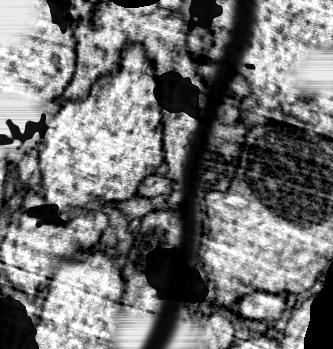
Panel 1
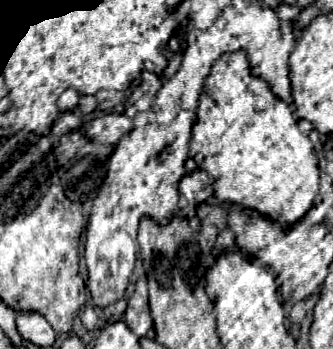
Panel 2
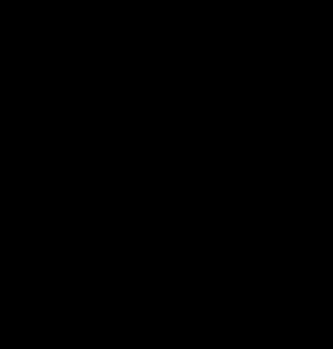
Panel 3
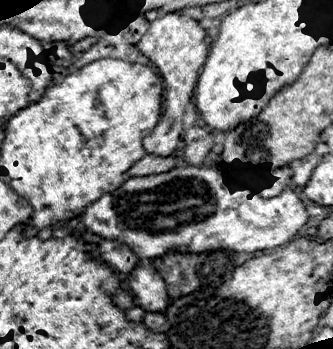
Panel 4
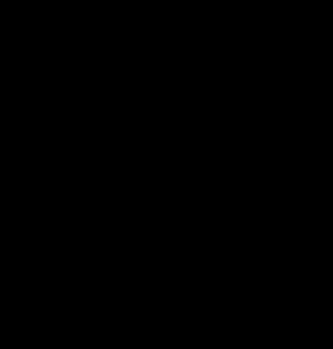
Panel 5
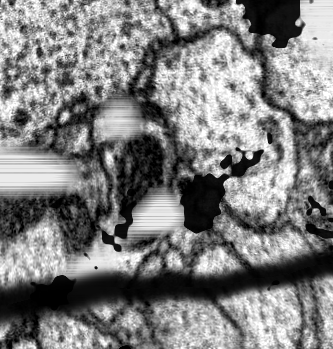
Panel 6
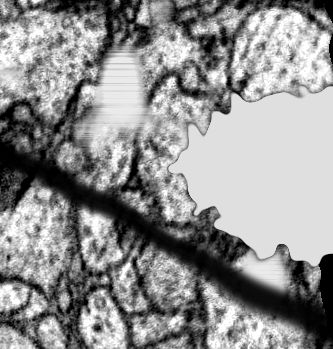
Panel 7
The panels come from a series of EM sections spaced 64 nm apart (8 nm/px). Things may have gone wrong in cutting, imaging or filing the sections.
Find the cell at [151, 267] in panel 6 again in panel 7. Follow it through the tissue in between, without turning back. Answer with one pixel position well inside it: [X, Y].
[126, 288]

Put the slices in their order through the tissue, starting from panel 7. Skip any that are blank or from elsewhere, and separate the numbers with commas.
7, 1, 2, 4, 6

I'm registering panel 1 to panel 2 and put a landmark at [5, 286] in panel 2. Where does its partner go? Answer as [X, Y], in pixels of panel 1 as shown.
[297, 277]

